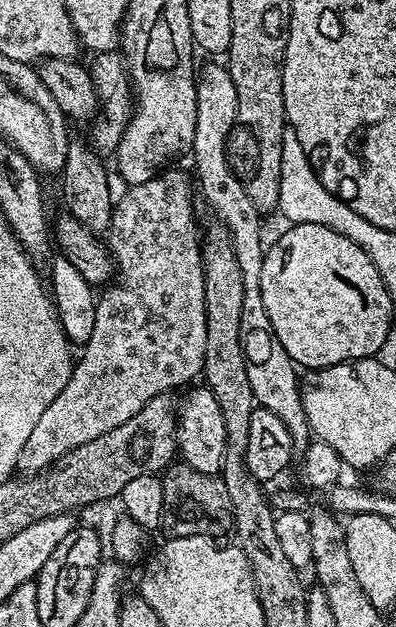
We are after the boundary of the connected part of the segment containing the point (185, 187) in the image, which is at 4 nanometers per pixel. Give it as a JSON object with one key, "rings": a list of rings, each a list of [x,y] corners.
{"rings":[[[171,167],[160,172],[158,177],[149,179],[149,183],[130,186],[127,192],[114,202],[109,226],[109,234],[111,233],[109,248],[111,256],[115,258],[119,285],[115,285],[116,283],[108,284],[98,294],[97,320],[93,323],[93,335],[87,340],[87,344],[82,346],[80,353],[83,354],[80,357],[78,354],[77,360],[74,362],[69,383],[65,383],[61,395],[57,395],[57,399],[53,399],[53,403],[49,403],[49,407],[45,407],[45,412],[42,413],[41,419],[37,419],[29,439],[25,439],[25,447],[21,447],[17,466],[20,474],[42,473],[44,469],[51,468],[56,461],[61,460],[66,453],[71,453],[77,447],[97,439],[97,435],[105,435],[105,431],[113,431],[113,427],[121,427],[121,423],[129,423],[129,419],[133,419],[133,415],[137,415],[137,411],[141,411],[141,407],[145,407],[145,403],[149,403],[149,399],[162,393],[171,393],[178,385],[183,385],[186,381],[191,381],[194,377],[198,378],[202,374],[203,360],[205,359],[205,331],[207,330],[205,275],[203,274],[204,246],[201,244],[201,229],[195,226],[195,201],[191,198],[191,189],[193,193],[192,178],[190,176],[187,178],[181,170],[175,168]]]}

